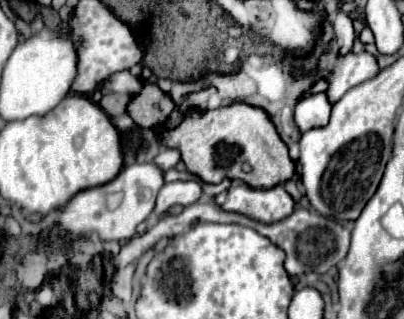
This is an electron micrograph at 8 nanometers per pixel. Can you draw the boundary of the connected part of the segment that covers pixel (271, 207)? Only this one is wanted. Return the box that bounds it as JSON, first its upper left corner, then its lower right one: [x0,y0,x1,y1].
[215,185,295,223]

